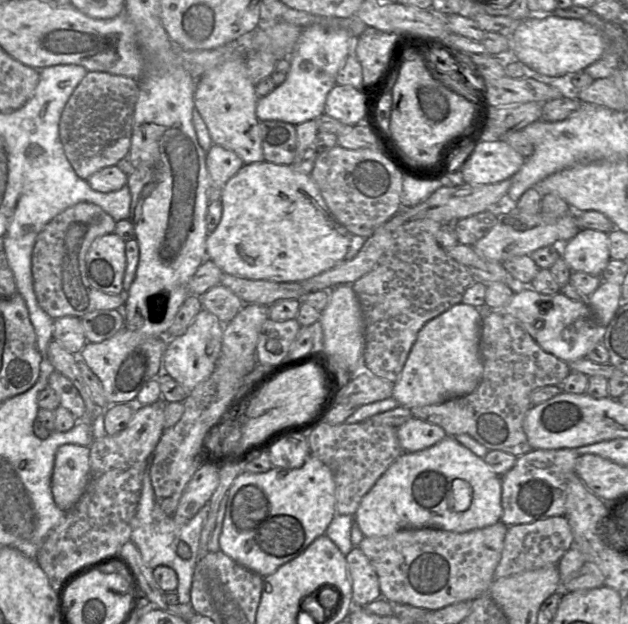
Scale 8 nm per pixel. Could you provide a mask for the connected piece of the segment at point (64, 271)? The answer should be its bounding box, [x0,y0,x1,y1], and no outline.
[32,202,124,320]

